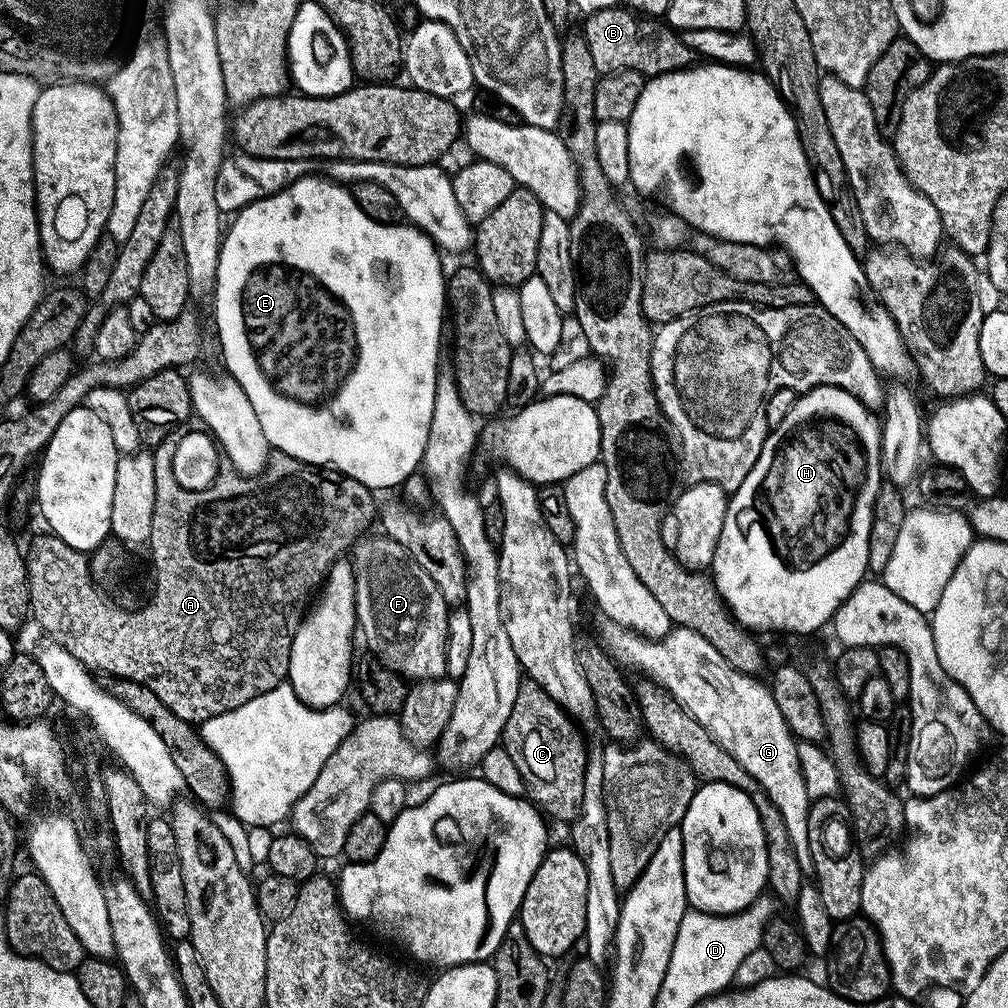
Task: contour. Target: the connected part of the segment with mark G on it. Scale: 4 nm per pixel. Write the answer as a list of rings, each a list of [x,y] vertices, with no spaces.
[[[607,618],[602,622],[598,631],[601,643],[616,663],[625,669],[637,669],[651,683],[660,685],[743,766],[746,774],[760,783],[770,802],[778,806],[782,822],[786,822],[798,862],[805,870],[811,869],[808,841],[810,797],[798,762],[798,741],[786,726],[782,710],[778,710],[778,702],[772,697],[771,687],[765,681],[763,684],[763,679],[734,670],[734,666],[730,666],[730,662],[726,662],[726,658],[702,638],[702,634],[689,628],[676,626],[660,640],[648,640],[621,623]]]

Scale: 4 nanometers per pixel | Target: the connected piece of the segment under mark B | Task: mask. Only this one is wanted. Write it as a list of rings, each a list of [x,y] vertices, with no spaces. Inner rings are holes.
[[[617,6],[591,13],[585,20],[588,21],[584,24],[582,35],[586,46],[590,46],[590,54],[594,57],[594,66],[602,74],[634,70],[641,72],[645,78],[651,78],[665,76],[667,72],[681,72],[683,68],[693,67],[697,63],[697,54],[694,50],[690,50],[690,46],[686,46],[683,35],[663,19],[642,18],[641,13],[627,6]]]

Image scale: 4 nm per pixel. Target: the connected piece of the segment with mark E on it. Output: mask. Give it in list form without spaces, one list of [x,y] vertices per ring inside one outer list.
[[[305,174],[300,179],[295,180],[290,186],[286,186],[280,192],[275,192],[272,196],[267,196],[261,200],[255,200],[253,204],[248,204],[235,213],[233,224],[227,225],[224,240],[220,244],[220,253],[218,254],[218,270],[216,271],[216,283],[214,285],[214,297],[216,296],[216,332],[220,335],[220,352],[224,355],[224,364],[227,375],[246,390],[246,398],[250,398],[250,406],[254,406],[254,414],[258,414],[258,422],[262,422],[262,434],[266,434],[269,445],[275,451],[285,452],[288,456],[298,458],[307,464],[319,464],[321,466],[331,466],[335,471],[344,476],[354,478],[362,482],[373,490],[379,488],[392,488],[403,485],[404,481],[413,475],[412,472],[421,467],[424,451],[426,450],[426,438],[430,434],[430,418],[434,414],[434,386],[436,385],[436,374],[441,367],[440,361],[440,331],[446,328],[446,271],[440,265],[441,249],[436,247],[435,241],[427,232],[421,232],[419,228],[407,223],[398,224],[377,224],[374,218],[362,214],[354,202],[351,191],[323,175],[312,176]]]

